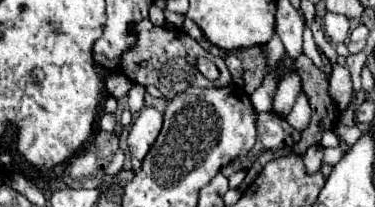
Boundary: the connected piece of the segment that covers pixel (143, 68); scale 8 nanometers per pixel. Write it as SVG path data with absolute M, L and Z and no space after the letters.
M142 19L140 23L134 25L132 33L136 35L136 43L134 43L134 47L130 47L130 51L122 53L120 71L124 75L136 75L134 81L140 83L140 85L158 87L166 101L174 99L178 93L186 91L190 85L196 85L196 87L224 87L224 85L232 83L232 77L230 77L222 57L214 57L214 65L220 71L220 77L216 81L208 81L200 75L200 71L196 69L196 59L198 59L198 55L210 55L210 53L204 51L200 47L200 43L196 39L192 39L182 29L156 27L150 19Z

